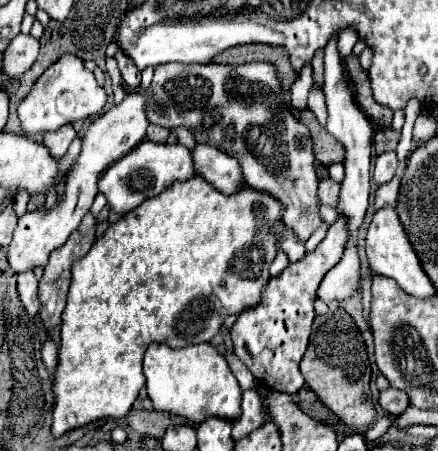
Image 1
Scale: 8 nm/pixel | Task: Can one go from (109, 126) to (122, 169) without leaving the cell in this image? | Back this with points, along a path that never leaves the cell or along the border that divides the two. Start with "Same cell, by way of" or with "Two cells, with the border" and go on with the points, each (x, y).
Two cells, with the border (98, 192), (97, 182), (99, 176), (107, 168), (110, 168), (111, 164), (126, 156), (135, 146), (138, 146), (146, 139)

